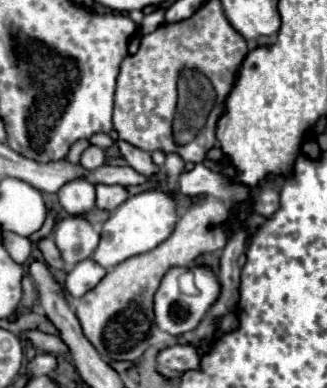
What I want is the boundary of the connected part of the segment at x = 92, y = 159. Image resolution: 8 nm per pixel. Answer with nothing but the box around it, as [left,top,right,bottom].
[79,145,105,169]

